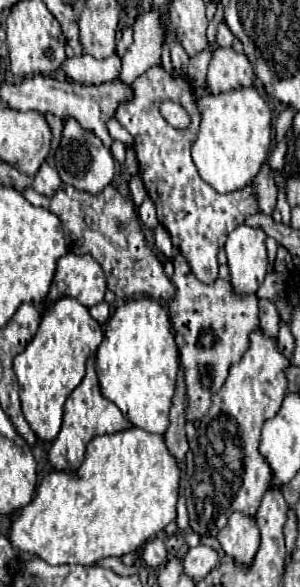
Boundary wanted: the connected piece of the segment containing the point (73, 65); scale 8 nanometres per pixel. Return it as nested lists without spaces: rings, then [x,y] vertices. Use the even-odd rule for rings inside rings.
[[[88,54],[80,56],[80,58],[68,58],[62,64],[62,70],[74,80],[85,85],[96,86],[96,84],[104,84],[104,82],[112,82],[120,76],[120,60],[118,56],[110,56],[104,60],[96,60]]]

